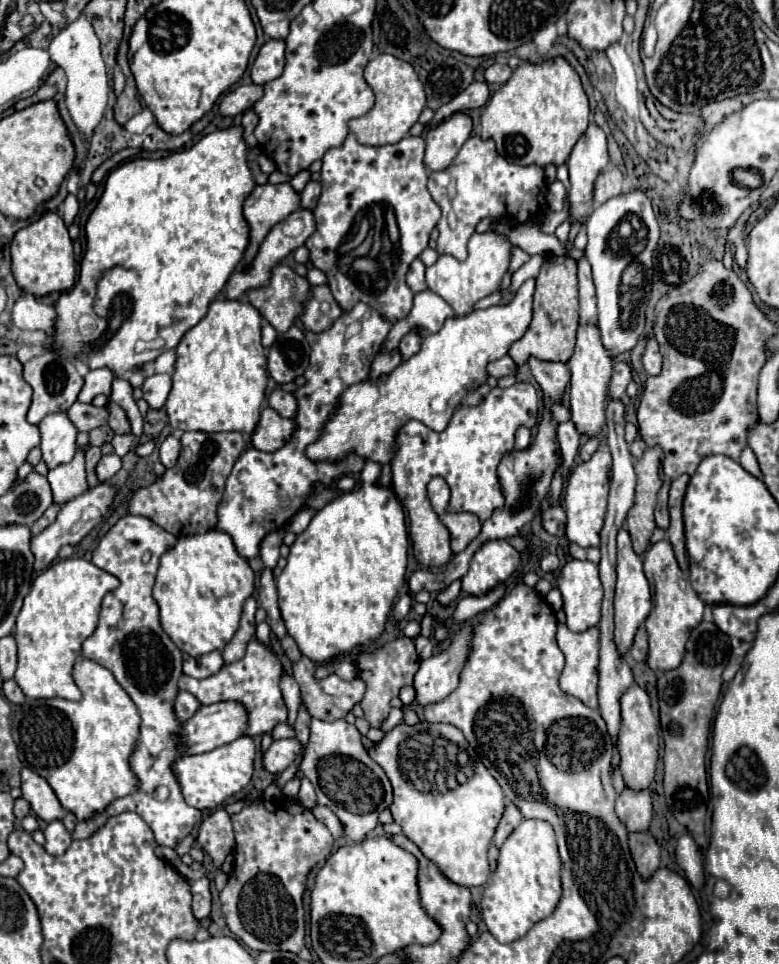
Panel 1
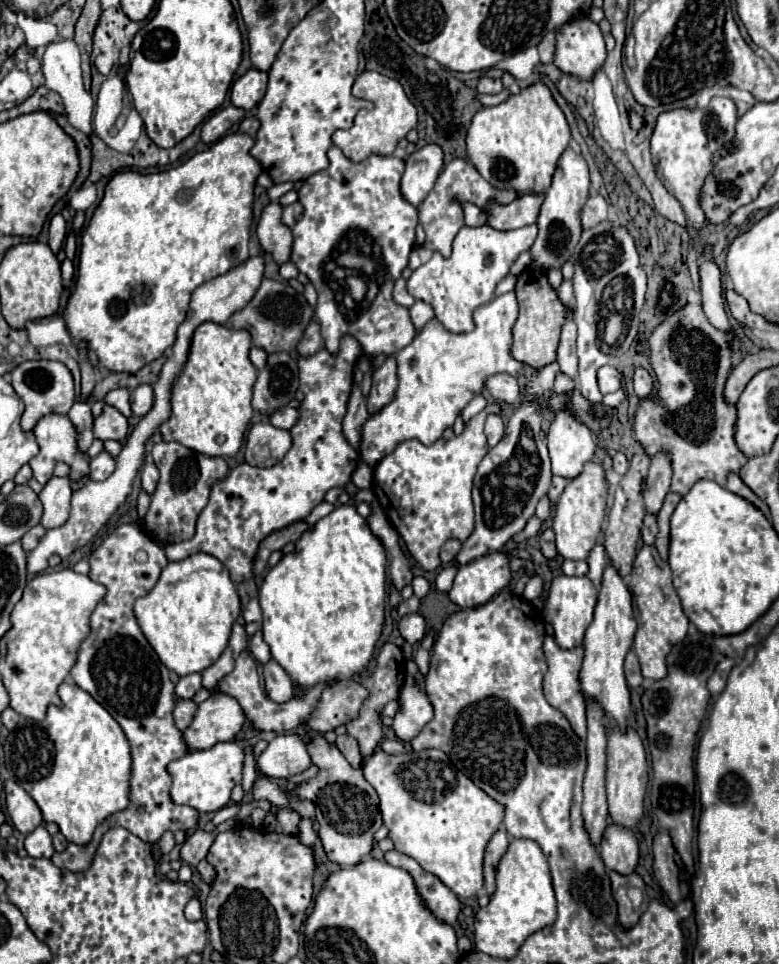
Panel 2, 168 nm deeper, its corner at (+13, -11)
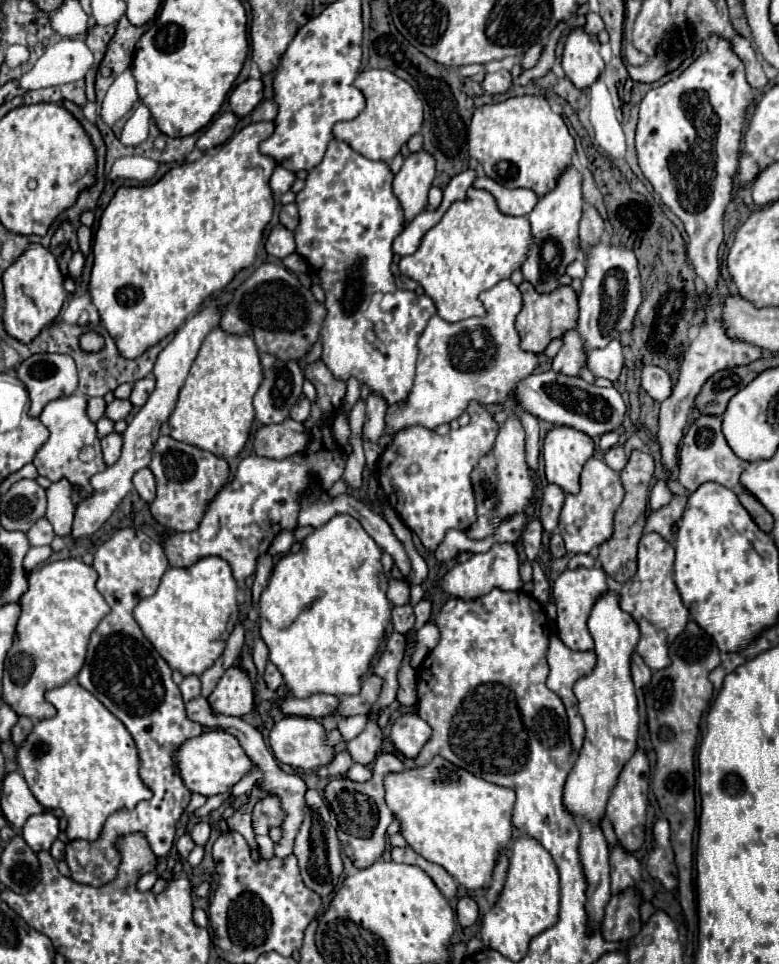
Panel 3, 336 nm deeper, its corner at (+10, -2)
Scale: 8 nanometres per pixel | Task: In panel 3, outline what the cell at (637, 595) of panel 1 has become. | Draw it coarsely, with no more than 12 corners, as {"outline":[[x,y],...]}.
{"outline":[[607,591],[591,611],[597,665],[573,687],[587,733],[563,787],[601,825],[637,751],[629,667],[639,627]]}

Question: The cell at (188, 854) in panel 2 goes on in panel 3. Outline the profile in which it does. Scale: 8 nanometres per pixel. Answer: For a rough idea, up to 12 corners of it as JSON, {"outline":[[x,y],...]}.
{"outline":[[189,833],[175,841],[181,859],[187,859],[191,849],[195,847]]}

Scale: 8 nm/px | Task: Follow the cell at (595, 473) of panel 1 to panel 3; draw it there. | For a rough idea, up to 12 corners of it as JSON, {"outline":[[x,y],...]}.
{"outline":[[589,459],[567,495],[559,531],[569,553],[611,539],[619,473]]}

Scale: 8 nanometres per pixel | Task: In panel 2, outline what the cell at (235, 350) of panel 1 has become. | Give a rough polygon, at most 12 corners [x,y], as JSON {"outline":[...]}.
{"outline":[[194,330],[160,424],[206,456],[234,456],[254,414],[246,330]]}

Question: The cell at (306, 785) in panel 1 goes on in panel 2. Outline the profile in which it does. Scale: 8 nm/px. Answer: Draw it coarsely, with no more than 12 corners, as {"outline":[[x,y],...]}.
{"outline":[[278,736],[258,756],[256,770],[288,778],[310,768],[300,736]]}

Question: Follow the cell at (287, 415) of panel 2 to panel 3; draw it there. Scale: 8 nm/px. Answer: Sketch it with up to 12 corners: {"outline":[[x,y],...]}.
{"outline":[[309,399],[293,405],[291,419],[305,423],[311,413]]}

